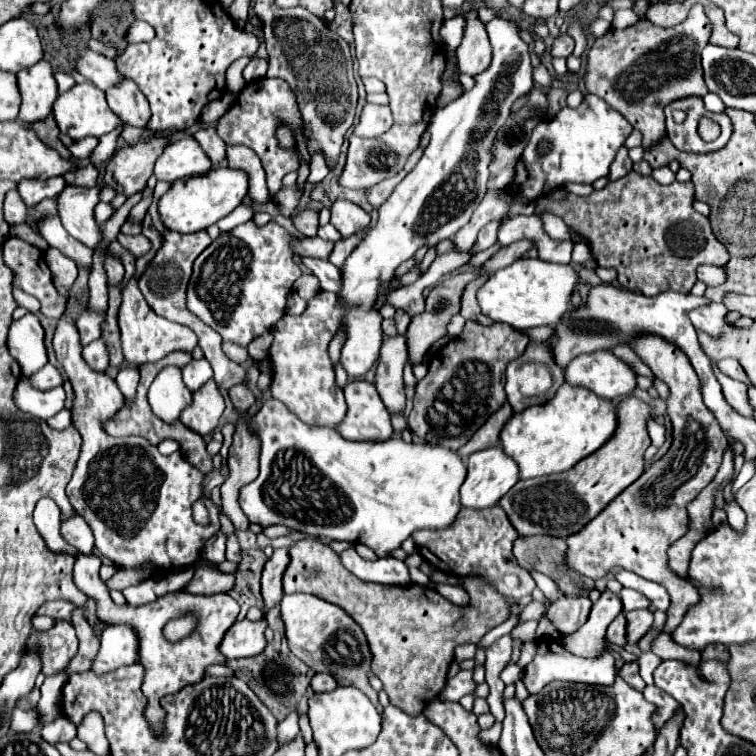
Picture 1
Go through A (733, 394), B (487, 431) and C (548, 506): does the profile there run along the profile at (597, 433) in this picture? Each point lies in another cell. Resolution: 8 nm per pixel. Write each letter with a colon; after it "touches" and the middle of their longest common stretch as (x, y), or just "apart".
A: apart
B: touches (502, 428)
C: touches (581, 459)

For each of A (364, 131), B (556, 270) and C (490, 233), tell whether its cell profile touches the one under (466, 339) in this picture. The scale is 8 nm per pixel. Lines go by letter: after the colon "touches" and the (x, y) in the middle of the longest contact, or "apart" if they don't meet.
A: apart
B: touches (510, 325)
C: apart

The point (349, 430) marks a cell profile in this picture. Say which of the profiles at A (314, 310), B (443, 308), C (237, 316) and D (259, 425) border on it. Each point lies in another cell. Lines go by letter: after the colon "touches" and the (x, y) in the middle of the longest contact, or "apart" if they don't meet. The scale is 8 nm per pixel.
A: touches (346, 410)
B: apart
C: apart
D: touches (362, 441)

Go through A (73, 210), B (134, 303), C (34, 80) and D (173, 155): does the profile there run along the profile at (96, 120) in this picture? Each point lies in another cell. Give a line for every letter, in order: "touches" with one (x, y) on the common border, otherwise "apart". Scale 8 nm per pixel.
A: apart
B: apart
C: touches (54, 104)
D: apart

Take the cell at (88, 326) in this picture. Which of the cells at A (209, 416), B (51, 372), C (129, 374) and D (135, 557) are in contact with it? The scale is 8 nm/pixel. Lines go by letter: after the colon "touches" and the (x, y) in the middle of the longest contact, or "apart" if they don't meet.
A: apart
B: apart
C: apart
D: touches (79, 334)

